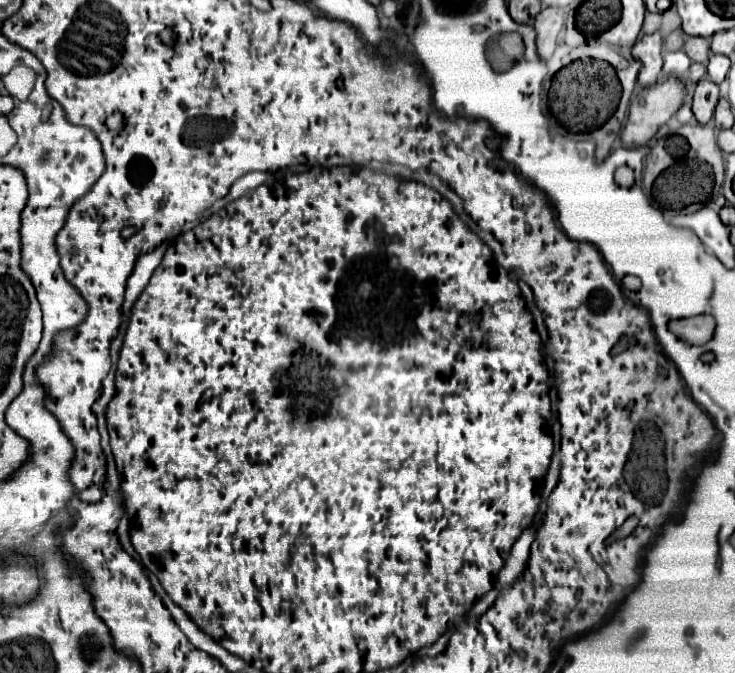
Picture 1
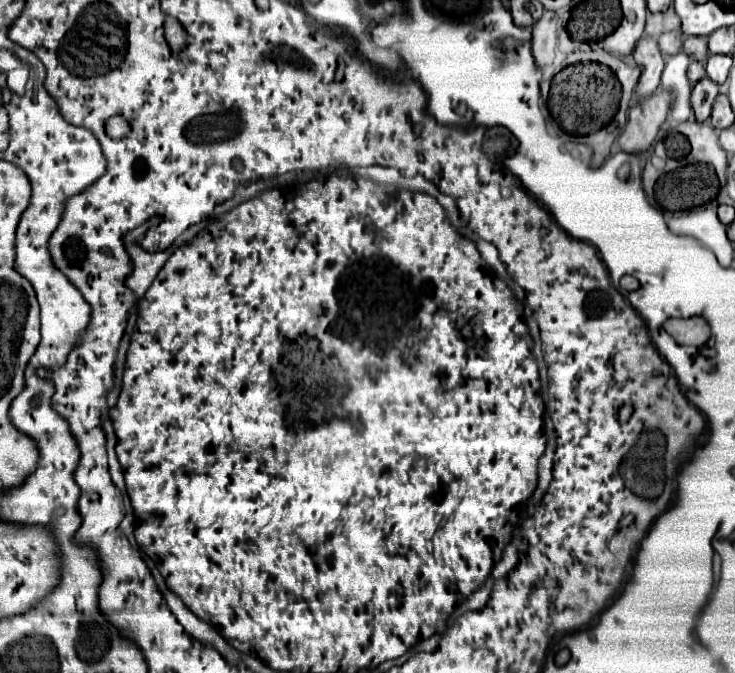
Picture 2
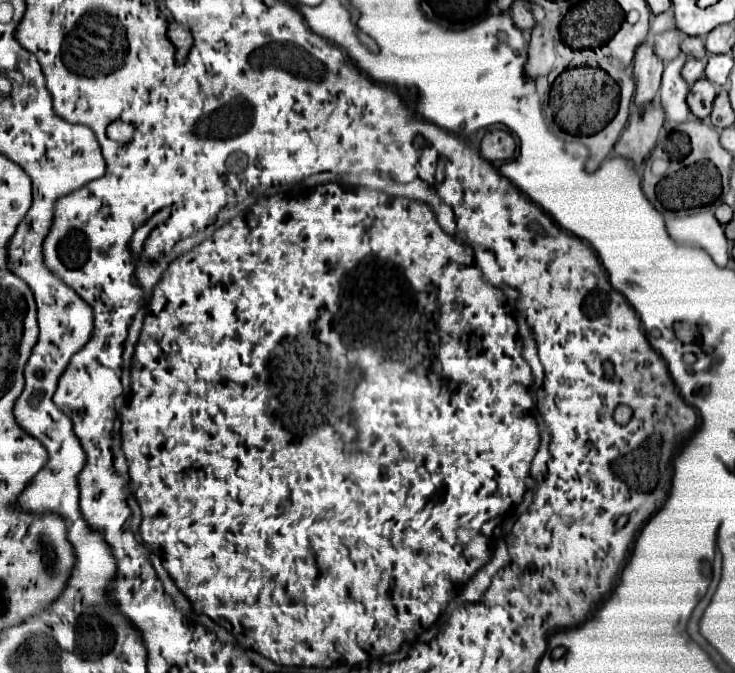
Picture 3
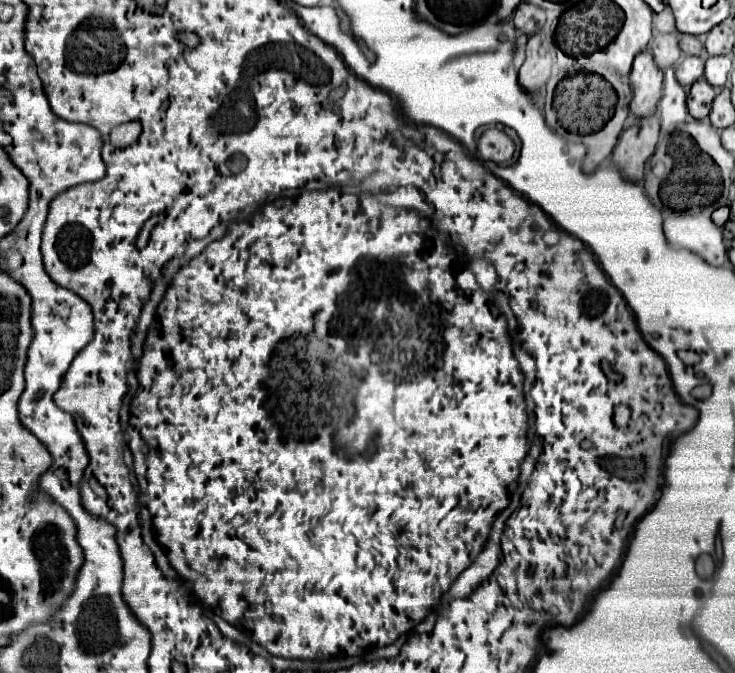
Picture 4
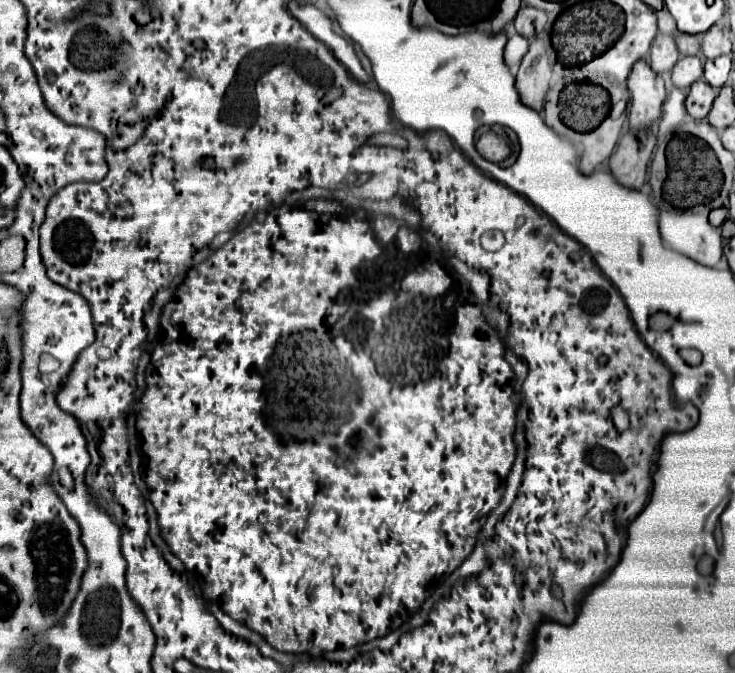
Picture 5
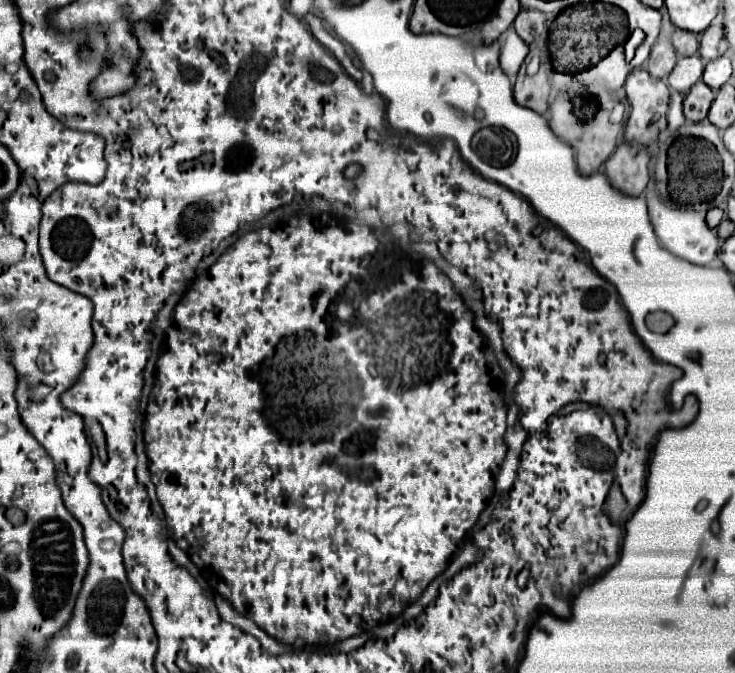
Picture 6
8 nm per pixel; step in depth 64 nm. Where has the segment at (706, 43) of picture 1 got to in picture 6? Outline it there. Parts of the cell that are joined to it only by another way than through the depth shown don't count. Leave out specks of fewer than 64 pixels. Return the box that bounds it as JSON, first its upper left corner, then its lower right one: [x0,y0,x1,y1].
[672,30,698,56]

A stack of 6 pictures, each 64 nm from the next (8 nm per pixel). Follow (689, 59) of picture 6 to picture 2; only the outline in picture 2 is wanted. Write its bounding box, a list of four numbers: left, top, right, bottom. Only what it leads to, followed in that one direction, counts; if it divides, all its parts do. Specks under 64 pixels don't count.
[688,62,706,84]

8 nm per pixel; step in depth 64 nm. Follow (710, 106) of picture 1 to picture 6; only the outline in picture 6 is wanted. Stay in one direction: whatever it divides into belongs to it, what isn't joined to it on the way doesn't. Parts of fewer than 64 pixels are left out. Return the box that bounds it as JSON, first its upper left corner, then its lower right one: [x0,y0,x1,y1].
[684,82,716,122]

